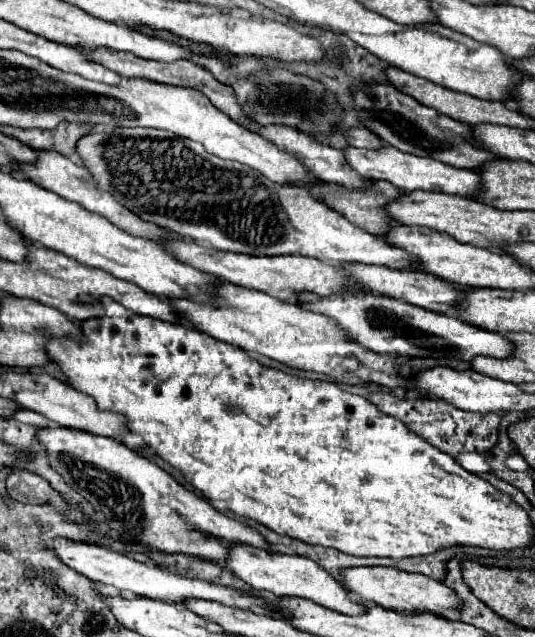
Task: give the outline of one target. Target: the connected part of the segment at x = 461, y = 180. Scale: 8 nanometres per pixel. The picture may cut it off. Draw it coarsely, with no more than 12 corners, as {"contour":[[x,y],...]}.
{"contour":[[391,146],[343,150],[349,166],[403,192],[477,196],[479,174]]}

